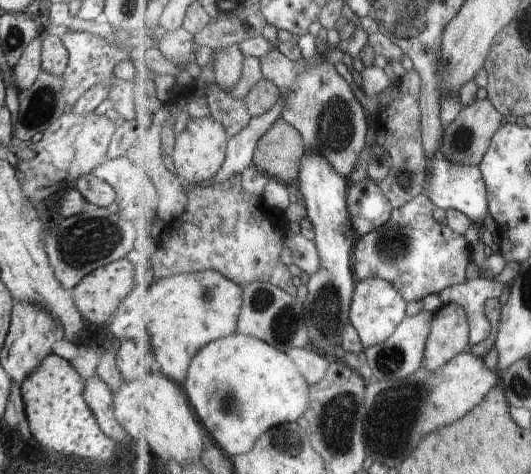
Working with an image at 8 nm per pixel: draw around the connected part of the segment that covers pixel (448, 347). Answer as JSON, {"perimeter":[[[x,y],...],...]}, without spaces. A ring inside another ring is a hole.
{"perimeter":[[[493,298],[489,300],[487,304],[487,315],[494,325],[493,335],[480,344],[473,345],[472,342],[472,323],[468,311],[461,305],[452,303],[445,306],[441,312],[437,312],[437,318],[434,320],[434,328],[430,337],[427,350],[427,361],[426,365],[431,371],[440,370],[443,366],[450,364],[452,359],[462,355],[466,351],[470,351],[475,355],[486,357],[493,348],[497,348],[500,333],[501,324],[504,316],[503,302],[499,298]]]}

